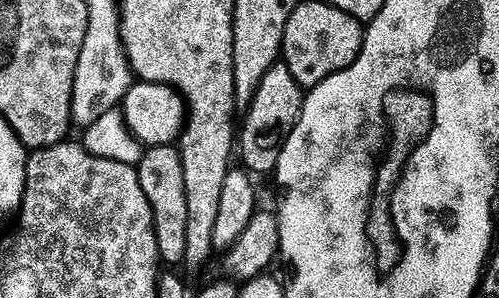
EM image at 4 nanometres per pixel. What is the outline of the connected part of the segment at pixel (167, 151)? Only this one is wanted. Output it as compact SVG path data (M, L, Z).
M155 144L146 147L141 161L135 165L137 181L147 194L147 202L153 211L153 233L157 243L157 255L166 265L182 263L185 253L185 227L187 226L187 198L183 194L183 166L180 151L173 144Z

